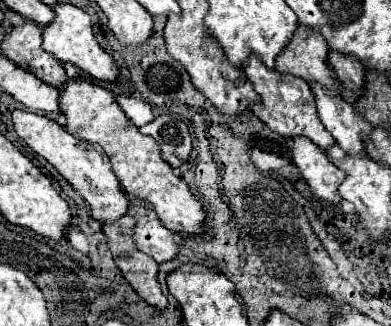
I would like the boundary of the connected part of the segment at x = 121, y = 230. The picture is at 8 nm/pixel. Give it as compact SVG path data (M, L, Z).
M125 214L123 218L119 218L119 220L115 220L115 222L107 222L107 224L103 224L101 228L103 228L103 234L105 234L107 240L109 240L109 248L111 248L111 252L113 252L113 260L115 260L115 264L119 266L123 278L133 286L133 290L135 290L147 304L151 304L151 306L163 310L163 308L167 306L167 298L163 296L161 288L159 288L159 284L157 284L157 268L159 268L159 264L157 264L151 256L147 256L147 254L143 254L143 252L139 252L139 250L135 248L133 238L131 238L133 226L135 226L135 218L129 216L129 214Z

